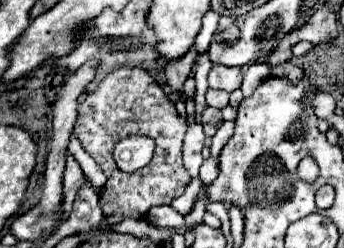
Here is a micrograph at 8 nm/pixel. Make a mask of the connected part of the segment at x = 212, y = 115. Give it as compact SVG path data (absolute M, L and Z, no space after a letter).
M206 107L200 119L202 119L202 125L204 125L204 133L206 133L206 137L212 137L212 135L216 133L216 129L220 127L220 123L224 121L224 119L220 117L220 111L214 109L214 107Z

